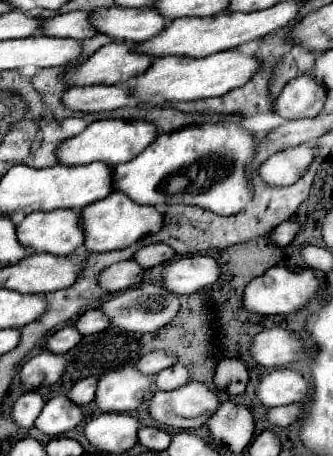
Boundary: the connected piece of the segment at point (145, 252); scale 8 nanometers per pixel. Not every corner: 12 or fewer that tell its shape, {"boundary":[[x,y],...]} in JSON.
{"boundary":[[168,244],[140,248],[132,260],[142,268],[170,262],[176,252]]}

